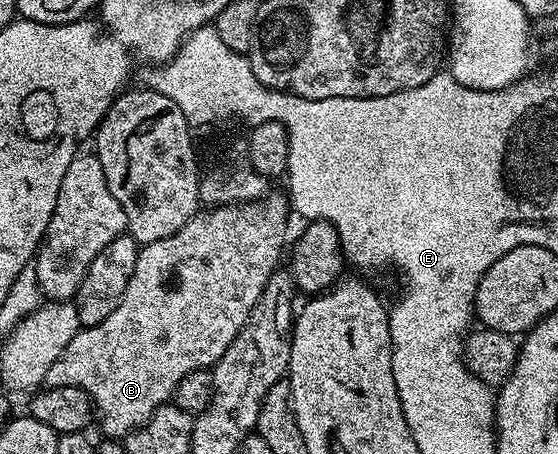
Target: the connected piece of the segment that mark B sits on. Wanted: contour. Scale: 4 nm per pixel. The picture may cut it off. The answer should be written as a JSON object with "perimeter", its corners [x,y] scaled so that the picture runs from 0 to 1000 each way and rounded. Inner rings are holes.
{"perimeter":[[[484,421],[464,441],[452,445],[412,445],[391,449],[373,463],[355,465],[351,476],[344,476],[328,498],[328,507],[314,507],[306,524],[285,524],[285,533],[271,533],[253,546],[249,568],[242,577],[242,597],[235,601],[235,621],[228,621],[228,639],[220,639],[220,656],[213,656],[213,674],[177,709],[177,718],[147,722],[120,753],[120,771],[106,789],[99,789],[99,800],[91,804],[91,815],[84,815],[79,852],[97,855],[99,850],[134,850],[142,859],[154,863],[167,879],[172,923],[181,925],[181,943],[195,965],[222,965],[231,954],[242,949],[249,938],[256,938],[271,921],[271,912],[289,892],[305,888],[310,877],[310,861],[342,824],[358,811],[375,815],[387,802],[392,789],[421,753],[428,727],[443,709],[457,665],[464,665],[464,648],[471,648],[471,630],[486,615],[491,599],[498,597],[504,573],[504,553],[511,546],[511,509],[518,502],[518,476],[522,478],[522,452],[516,430]]]}

